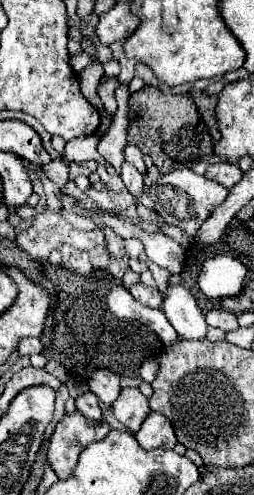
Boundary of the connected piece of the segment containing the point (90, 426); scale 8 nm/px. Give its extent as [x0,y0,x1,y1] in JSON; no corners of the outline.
[47,412,109,478]

